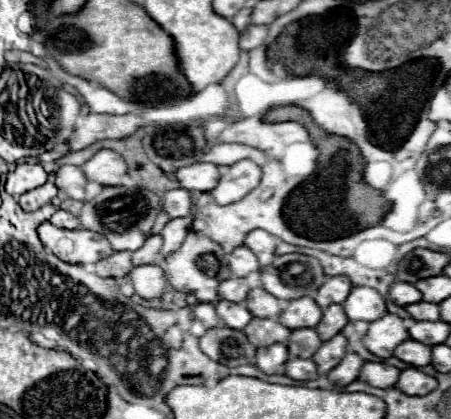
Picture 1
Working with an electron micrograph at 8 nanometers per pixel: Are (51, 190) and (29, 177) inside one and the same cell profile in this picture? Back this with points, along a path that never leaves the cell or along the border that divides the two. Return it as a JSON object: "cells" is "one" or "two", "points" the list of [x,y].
{"cells":"two","points":[[17,199],[22,194],[34,190],[34,188],[39,188],[48,181]]}

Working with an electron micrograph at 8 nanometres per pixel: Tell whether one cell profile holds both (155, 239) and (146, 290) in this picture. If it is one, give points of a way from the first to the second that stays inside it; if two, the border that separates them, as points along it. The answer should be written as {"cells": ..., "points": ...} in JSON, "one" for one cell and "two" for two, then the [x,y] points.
{"cells":"two","points":[[133,266],[141,266],[144,264],[153,263],[160,264]]}

